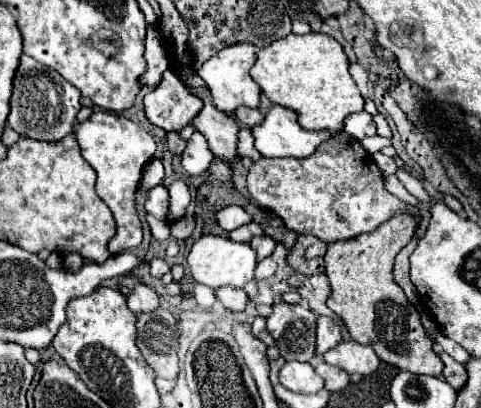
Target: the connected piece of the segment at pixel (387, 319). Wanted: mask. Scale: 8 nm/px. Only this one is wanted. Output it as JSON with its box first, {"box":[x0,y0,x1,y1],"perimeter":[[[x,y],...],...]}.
{"box":[324,214,444,376],"perimeter":[[[396,214],[370,234],[362,234],[352,240],[328,242],[324,262],[332,294],[326,304],[342,318],[352,340],[372,346],[382,362],[416,374],[440,376],[444,366],[432,350],[432,342],[424,332],[420,314],[392,278],[394,258],[410,242],[414,228],[416,222],[410,214]]]}

